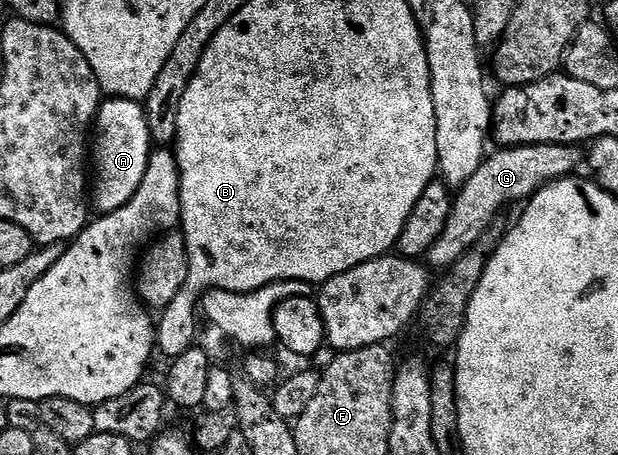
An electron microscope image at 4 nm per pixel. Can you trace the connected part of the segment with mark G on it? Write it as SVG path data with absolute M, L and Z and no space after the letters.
M566 143L500 147L493 155L491 152L478 165L474 177L470 177L470 181L455 192L446 229L442 229L438 241L434 241L428 250L427 266L436 273L447 271L454 261L458 261L458 257L462 257L462 253L469 251L480 240L480 234L504 212L502 210L511 203L523 204L550 183L569 178L579 163L581 166L581 148Z

